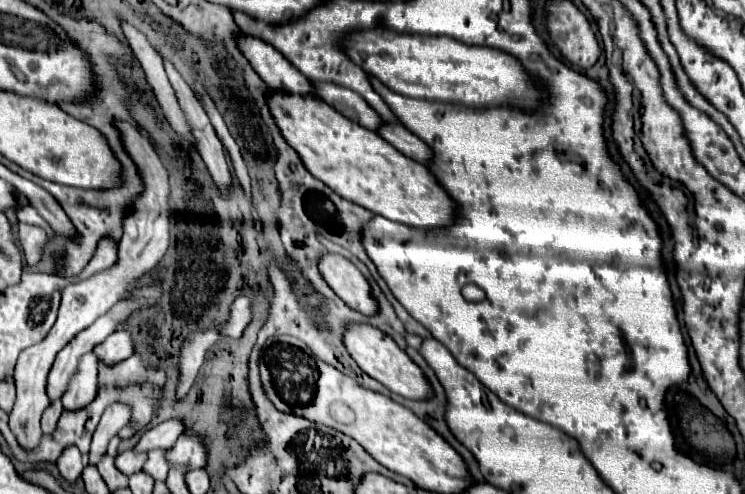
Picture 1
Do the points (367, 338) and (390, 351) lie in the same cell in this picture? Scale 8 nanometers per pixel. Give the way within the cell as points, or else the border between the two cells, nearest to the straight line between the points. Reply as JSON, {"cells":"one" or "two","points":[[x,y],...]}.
{"cells":"one","points":[[387,345]]}

